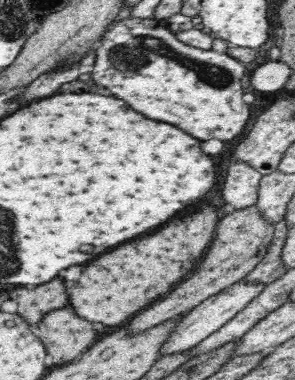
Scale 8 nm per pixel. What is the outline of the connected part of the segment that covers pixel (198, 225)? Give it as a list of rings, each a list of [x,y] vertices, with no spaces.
[[[201,204],[195,212],[169,220],[153,234],[125,242],[109,254],[95,258],[87,264],[77,282],[67,284],[73,310],[89,322],[101,322],[105,326],[125,324],[133,312],[139,312],[151,302],[159,300],[161,294],[167,294],[169,286],[181,282],[181,278],[195,268],[197,260],[203,256],[215,236],[217,222],[219,216],[215,208]]]

